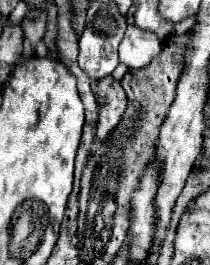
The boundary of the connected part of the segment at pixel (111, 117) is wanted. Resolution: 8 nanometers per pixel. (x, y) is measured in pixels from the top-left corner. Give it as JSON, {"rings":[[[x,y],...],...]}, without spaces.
{"rings":[[[111,75],[97,81],[97,85],[93,87],[97,99],[103,101],[101,109],[99,109],[99,121],[97,121],[97,139],[103,143],[109,133],[119,125],[123,111],[127,107],[127,95],[121,87],[121,83],[113,81]]]}

